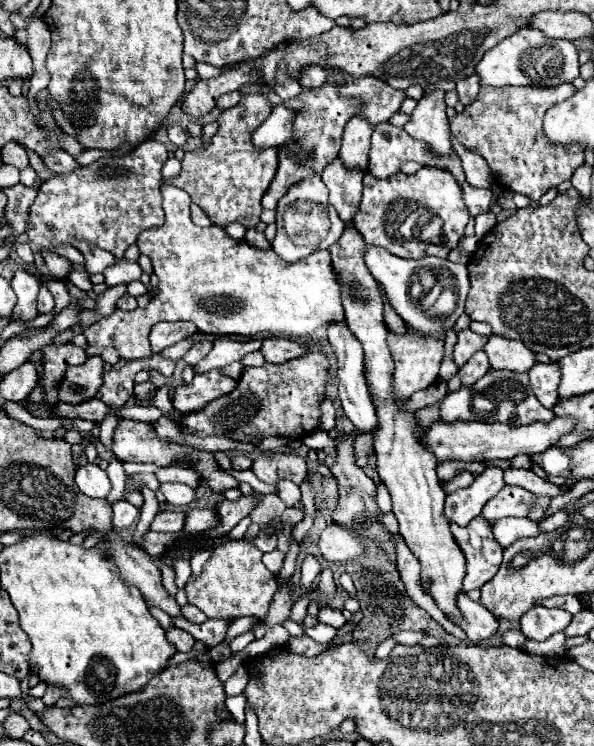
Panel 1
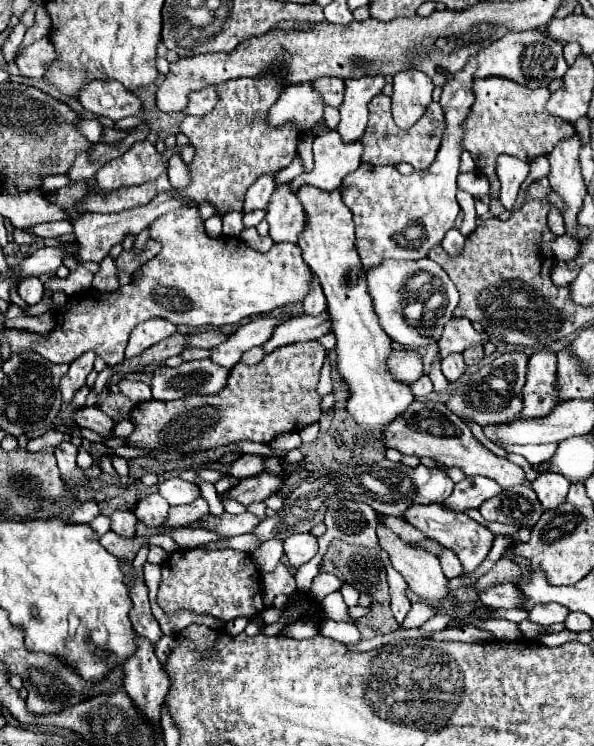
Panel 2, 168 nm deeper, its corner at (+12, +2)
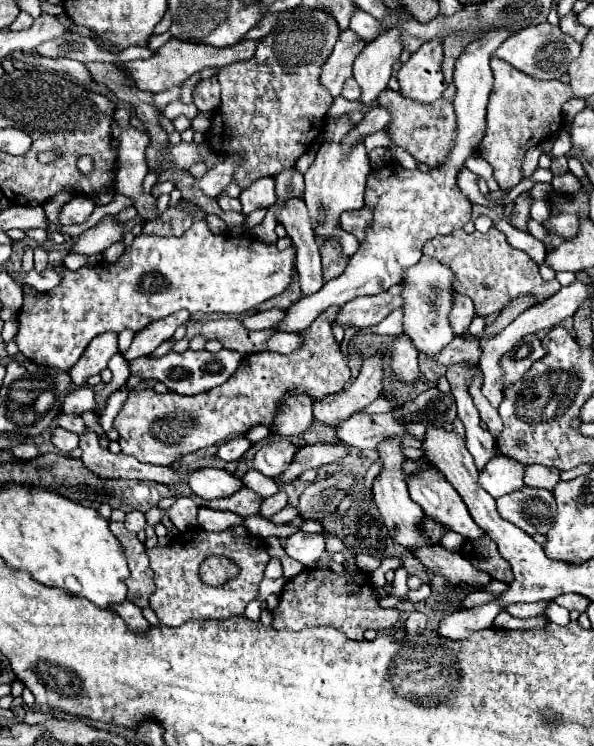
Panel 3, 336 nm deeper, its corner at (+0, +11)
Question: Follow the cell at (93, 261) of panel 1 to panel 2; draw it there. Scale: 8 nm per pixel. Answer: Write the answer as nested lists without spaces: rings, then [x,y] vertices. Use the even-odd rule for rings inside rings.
[[[64,220],[64,222],[52,222],[52,224],[38,224],[38,226],[28,228],[26,232],[36,234],[40,238],[58,238],[60,234],[66,234],[68,230],[72,230],[72,226],[68,220]]]

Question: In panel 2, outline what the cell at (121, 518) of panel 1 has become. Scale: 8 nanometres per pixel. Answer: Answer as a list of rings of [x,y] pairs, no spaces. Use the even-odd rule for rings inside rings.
[[[120,508],[120,510],[114,510],[110,520],[112,520],[112,532],[116,532],[118,536],[132,538],[136,534],[136,516],[134,516],[134,512],[130,512],[126,508]]]

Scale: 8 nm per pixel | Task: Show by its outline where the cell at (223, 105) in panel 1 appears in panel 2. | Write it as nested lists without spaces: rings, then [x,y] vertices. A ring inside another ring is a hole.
[[[206,86],[204,90],[196,90],[192,96],[188,96],[188,106],[184,108],[184,114],[190,116],[204,116],[216,106],[216,88]]]

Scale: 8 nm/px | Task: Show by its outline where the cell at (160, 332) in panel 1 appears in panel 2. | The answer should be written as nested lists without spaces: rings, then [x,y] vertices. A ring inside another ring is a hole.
[[[152,318],[152,320],[136,326],[136,330],[132,330],[128,346],[126,346],[126,360],[140,356],[146,348],[172,336],[174,332],[176,332],[176,326],[168,320],[162,320],[162,318]]]

